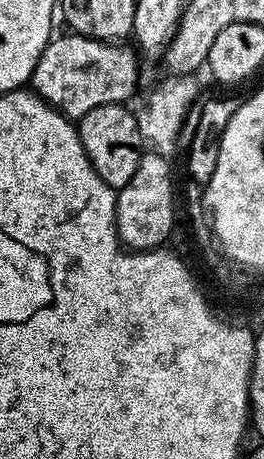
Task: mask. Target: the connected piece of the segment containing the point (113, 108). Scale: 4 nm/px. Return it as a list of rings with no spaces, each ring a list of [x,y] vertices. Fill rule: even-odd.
[[[117,102],[104,104],[100,108],[92,108],[92,112],[88,112],[76,122],[82,147],[92,168],[100,176],[100,180],[104,180],[104,184],[111,186],[115,192],[122,190],[128,180],[136,176],[136,168],[144,153],[143,127],[140,125],[139,116],[137,118],[130,108],[129,105]]]

